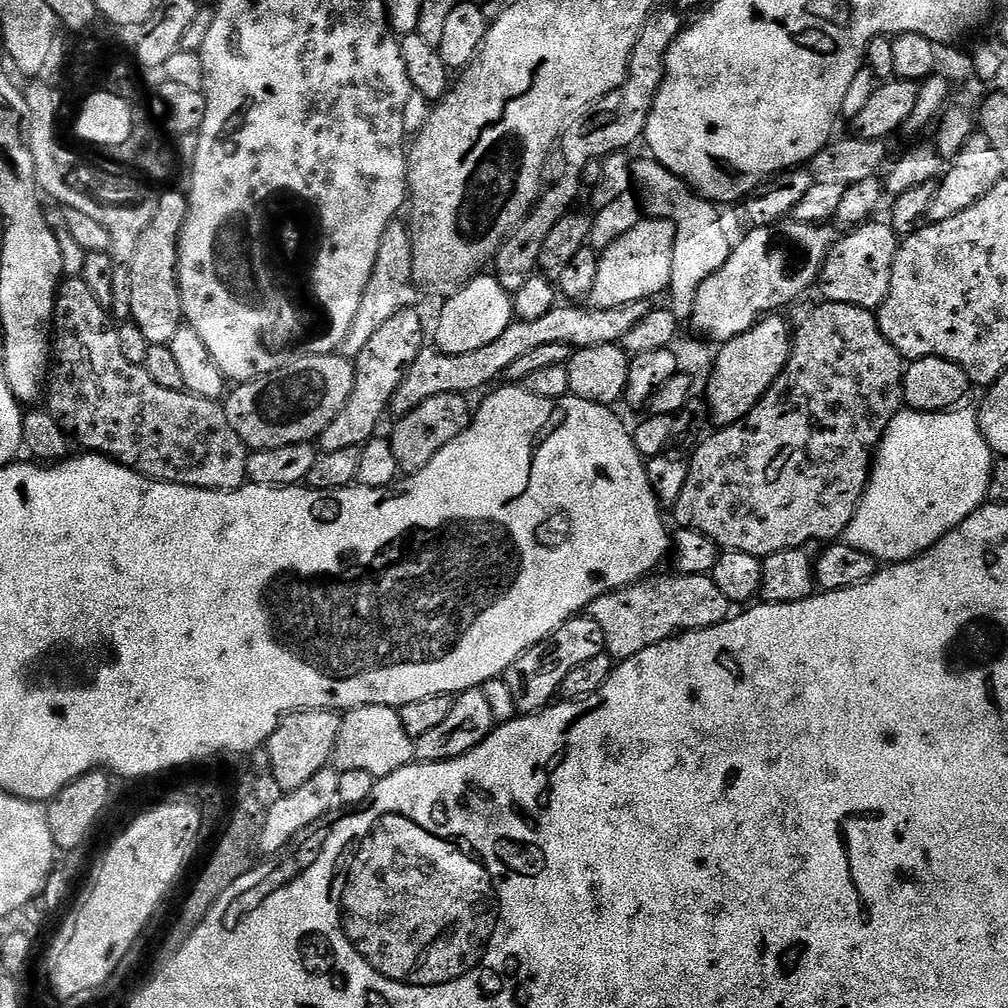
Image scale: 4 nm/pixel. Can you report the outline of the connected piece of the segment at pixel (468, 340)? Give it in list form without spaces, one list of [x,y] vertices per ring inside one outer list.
[[[481,274],[466,286],[462,286],[454,295],[447,297],[440,308],[440,317],[436,320],[435,347],[446,354],[470,354],[470,350],[479,350],[494,342],[510,326],[514,319],[512,297],[496,281],[495,275]]]

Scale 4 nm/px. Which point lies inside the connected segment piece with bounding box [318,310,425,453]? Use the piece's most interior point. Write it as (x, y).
(380, 365)

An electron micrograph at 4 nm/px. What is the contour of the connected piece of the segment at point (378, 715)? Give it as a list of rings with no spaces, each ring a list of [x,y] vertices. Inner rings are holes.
[[[368,704],[364,708],[353,708],[347,713],[340,721],[340,733],[336,738],[336,748],[332,751],[332,760],[334,761],[335,767],[340,772],[346,770],[366,770],[366,774],[370,774],[374,777],[389,776],[394,774],[394,770],[398,770],[402,766],[413,763],[414,760],[414,741],[402,730],[402,720],[400,718],[399,711],[396,708],[388,708],[385,704]]]

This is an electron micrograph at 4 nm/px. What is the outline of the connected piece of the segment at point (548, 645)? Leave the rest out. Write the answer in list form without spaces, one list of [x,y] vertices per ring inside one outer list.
[[[577,614],[571,620],[567,620],[561,628],[554,630],[554,634],[550,634],[542,642],[538,642],[533,648],[522,653],[504,672],[502,679],[506,682],[506,686],[510,686],[510,695],[514,697],[517,713],[543,712],[557,699],[562,682],[566,682],[566,674],[570,674],[574,666],[582,666],[582,662],[590,662],[590,658],[598,658],[598,654],[603,652],[605,652],[604,635],[602,626],[598,626],[598,622],[594,622],[587,614]]]

